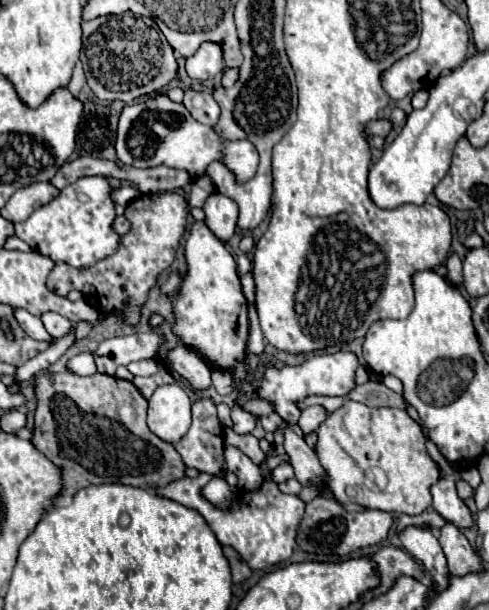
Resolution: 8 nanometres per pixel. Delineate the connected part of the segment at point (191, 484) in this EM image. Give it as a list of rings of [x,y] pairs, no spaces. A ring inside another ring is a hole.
[[[200,473],[194,479],[184,477],[156,491],[166,499],[198,511],[214,531],[216,539],[222,545],[232,545],[252,569],[268,569],[280,561],[286,561],[296,545],[296,527],[304,515],[304,503],[298,499],[298,495],[286,495],[276,483],[272,483],[272,487],[260,487],[256,493],[244,493],[244,501],[236,501],[230,511],[220,511],[200,495],[200,489],[210,479],[212,477],[208,473]]]

